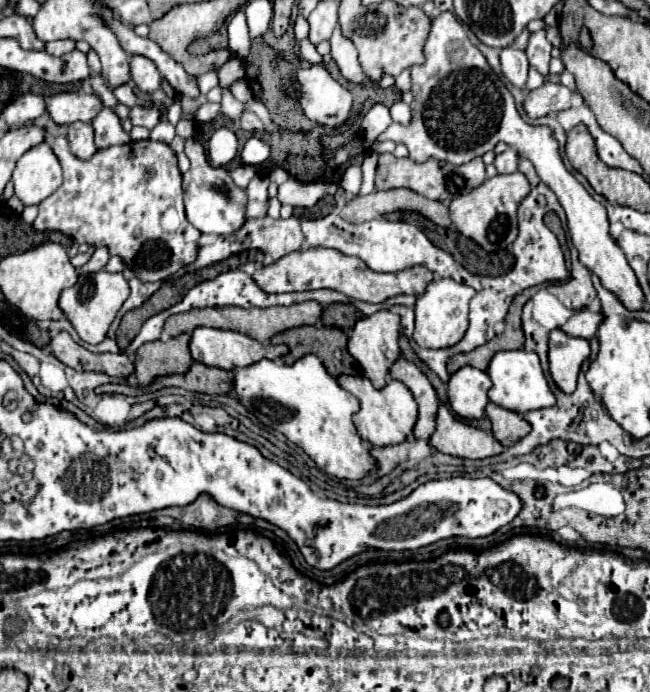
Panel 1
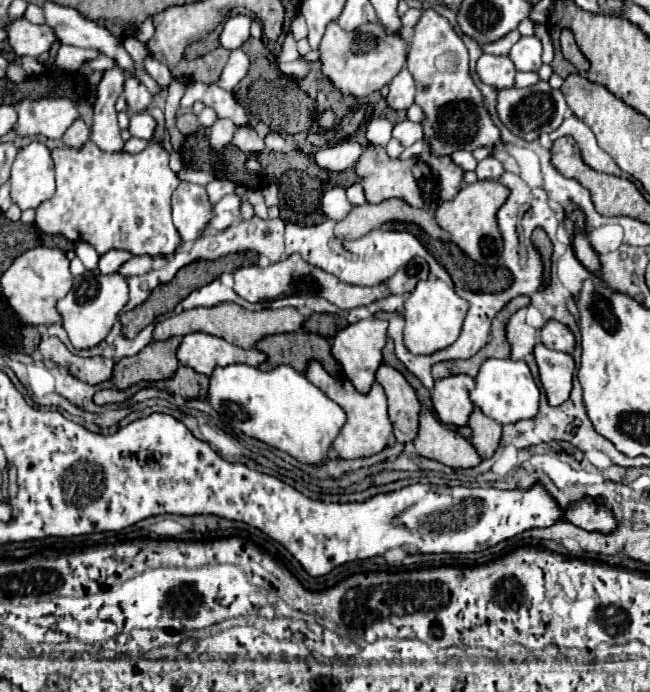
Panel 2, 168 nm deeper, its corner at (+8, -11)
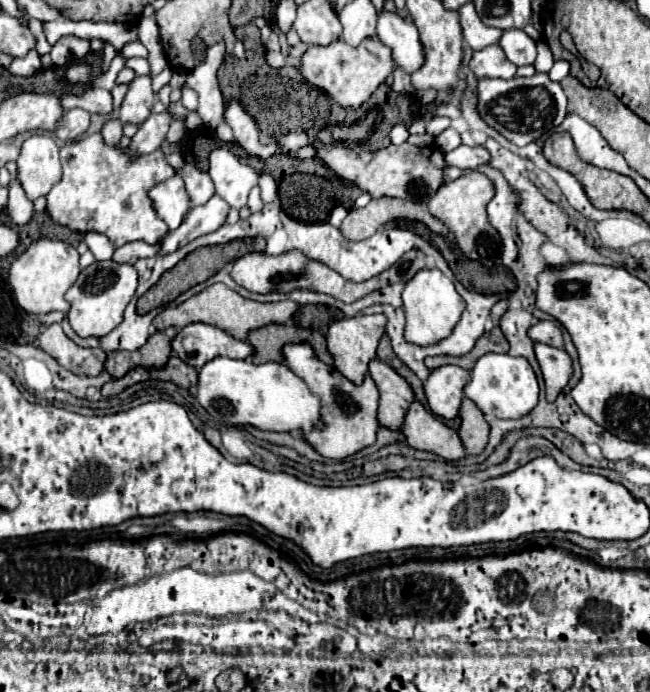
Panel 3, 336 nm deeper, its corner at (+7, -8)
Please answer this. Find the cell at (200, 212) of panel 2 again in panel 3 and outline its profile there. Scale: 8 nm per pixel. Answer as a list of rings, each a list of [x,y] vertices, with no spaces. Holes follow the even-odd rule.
[[[173,176],[167,182],[159,184],[151,190],[151,198],[155,202],[157,214],[167,222],[169,230],[175,230],[181,226],[189,212],[189,194],[183,186],[181,176]]]

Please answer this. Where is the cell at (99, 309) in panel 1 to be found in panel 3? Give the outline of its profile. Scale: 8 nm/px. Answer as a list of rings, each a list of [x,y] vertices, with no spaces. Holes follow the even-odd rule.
[[[113,260],[107,262],[95,262],[89,268],[81,270],[77,282],[67,290],[65,300],[71,304],[71,310],[67,314],[67,320],[71,328],[81,336],[105,336],[123,320],[123,310],[133,298],[137,288],[137,272],[131,264],[113,264]]]

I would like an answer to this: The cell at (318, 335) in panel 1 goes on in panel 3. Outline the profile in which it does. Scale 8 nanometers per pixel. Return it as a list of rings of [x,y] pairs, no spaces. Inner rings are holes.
[[[269,324],[265,328],[253,330],[249,334],[249,342],[255,348],[253,362],[265,364],[265,362],[283,362],[283,346],[295,344],[295,342],[309,342],[309,346],[315,350],[317,358],[331,366],[333,356],[327,350],[325,336],[317,330],[301,328],[295,324]]]

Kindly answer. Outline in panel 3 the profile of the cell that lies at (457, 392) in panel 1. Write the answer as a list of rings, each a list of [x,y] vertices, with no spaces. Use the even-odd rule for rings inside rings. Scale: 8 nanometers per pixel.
[[[441,366],[431,372],[425,382],[425,396],[433,414],[441,418],[455,418],[463,402],[463,386],[471,374],[459,366]]]

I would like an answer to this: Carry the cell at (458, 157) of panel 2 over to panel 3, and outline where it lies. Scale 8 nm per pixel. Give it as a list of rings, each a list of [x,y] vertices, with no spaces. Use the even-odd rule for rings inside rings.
[[[447,128],[445,132],[441,132],[437,138],[435,138],[435,144],[443,150],[443,152],[451,152],[455,150],[457,146],[461,146],[461,136],[455,128]]]

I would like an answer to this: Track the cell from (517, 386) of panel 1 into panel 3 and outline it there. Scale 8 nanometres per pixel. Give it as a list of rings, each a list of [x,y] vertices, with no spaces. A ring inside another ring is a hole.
[[[485,354],[471,370],[471,382],[465,386],[465,396],[473,400],[483,414],[493,414],[497,418],[521,418],[537,406],[539,384],[531,364],[525,358],[515,358],[509,354]]]

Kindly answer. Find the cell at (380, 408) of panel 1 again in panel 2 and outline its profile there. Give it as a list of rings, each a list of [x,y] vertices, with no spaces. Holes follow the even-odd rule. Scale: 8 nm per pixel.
[[[308,361],[304,375],[312,385],[316,385],[322,393],[326,393],[334,403],[338,403],[346,411],[346,423],[340,429],[340,435],[332,443],[336,457],[340,457],[340,459],[370,457],[374,453],[380,453],[388,445],[388,439],[392,435],[392,423],[388,419],[388,405],[386,405],[384,389],[378,383],[374,383],[372,389],[362,395],[354,389],[354,385],[350,381],[328,375],[318,361]]]

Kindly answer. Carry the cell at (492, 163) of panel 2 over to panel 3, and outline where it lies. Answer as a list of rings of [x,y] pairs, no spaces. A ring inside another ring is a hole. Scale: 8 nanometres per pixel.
[[[459,146],[459,148],[455,148],[455,150],[445,154],[447,164],[463,168],[463,170],[477,170],[481,164],[487,164],[489,158],[491,156],[483,146],[475,146],[475,148]]]

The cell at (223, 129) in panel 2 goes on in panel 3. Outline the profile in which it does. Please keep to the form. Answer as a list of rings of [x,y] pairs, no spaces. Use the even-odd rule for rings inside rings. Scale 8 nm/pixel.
[[[223,42],[211,46],[207,50],[205,62],[191,70],[185,78],[185,86],[193,88],[199,94],[197,114],[211,128],[217,128],[219,122],[223,120],[223,96],[217,84],[217,70],[223,64],[223,54],[225,54]]]

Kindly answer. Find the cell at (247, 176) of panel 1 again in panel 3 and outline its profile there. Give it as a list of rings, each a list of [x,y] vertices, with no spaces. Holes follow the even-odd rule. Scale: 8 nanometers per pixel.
[[[185,164],[179,170],[179,174],[185,180],[185,188],[187,188],[189,196],[191,196],[191,206],[201,206],[215,194],[211,176],[207,172],[201,172],[193,164]]]

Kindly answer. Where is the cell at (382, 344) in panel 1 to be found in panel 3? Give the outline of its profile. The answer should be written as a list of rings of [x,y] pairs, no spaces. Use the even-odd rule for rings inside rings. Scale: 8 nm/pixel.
[[[359,314],[355,318],[343,318],[343,320],[337,320],[329,326],[329,332],[327,332],[327,348],[329,352],[333,354],[333,360],[335,360],[335,368],[345,376],[349,378],[353,384],[361,384],[363,378],[367,376],[369,372],[369,362],[377,356],[377,344],[385,332],[385,316],[383,314],[373,314],[373,316],[365,316],[365,314]]]

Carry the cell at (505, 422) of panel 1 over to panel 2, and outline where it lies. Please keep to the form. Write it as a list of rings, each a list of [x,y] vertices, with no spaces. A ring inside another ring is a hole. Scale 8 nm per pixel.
[[[478,407],[472,411],[468,425],[472,429],[470,443],[474,445],[478,455],[482,459],[492,457],[494,451],[498,449],[498,443],[500,443],[500,437],[502,437],[502,425],[496,423],[494,419],[486,417]]]

